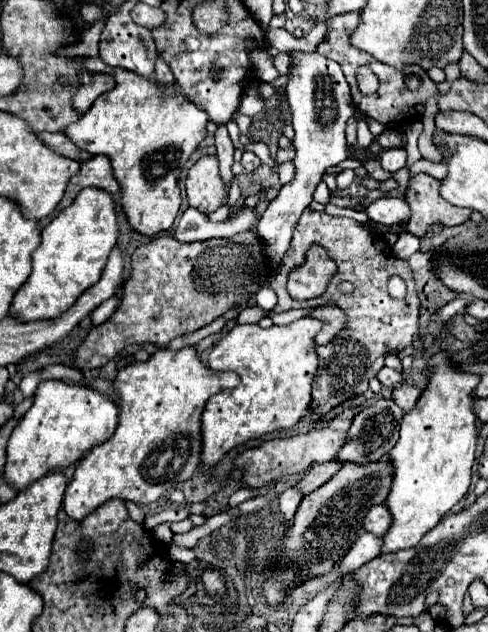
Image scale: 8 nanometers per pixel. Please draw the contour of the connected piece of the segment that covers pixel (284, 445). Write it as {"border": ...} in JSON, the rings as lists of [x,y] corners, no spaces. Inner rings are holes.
{"border":[[[360,408],[344,410],[338,418],[334,418],[322,430],[312,430],[308,434],[298,434],[298,436],[292,436],[292,438],[270,440],[270,442],[264,442],[262,446],[258,446],[258,448],[250,448],[250,450],[242,452],[236,458],[236,466],[246,470],[244,482],[248,486],[254,486],[254,488],[266,486],[266,484],[270,484],[280,477],[306,470],[314,463],[324,463],[334,459],[340,450],[340,446],[344,446],[344,434],[348,432],[348,426],[350,426],[350,422],[352,422],[352,418],[358,410]]]}

